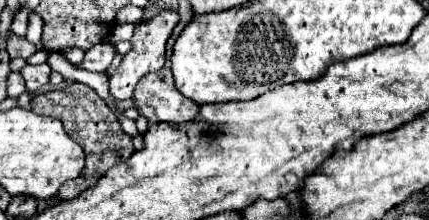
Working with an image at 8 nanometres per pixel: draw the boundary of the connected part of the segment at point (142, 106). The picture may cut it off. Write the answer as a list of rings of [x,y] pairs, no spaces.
[[[169,67],[143,75],[135,87],[133,101],[135,109],[149,121],[149,125],[161,121],[185,123],[199,113],[199,105],[175,89]]]

